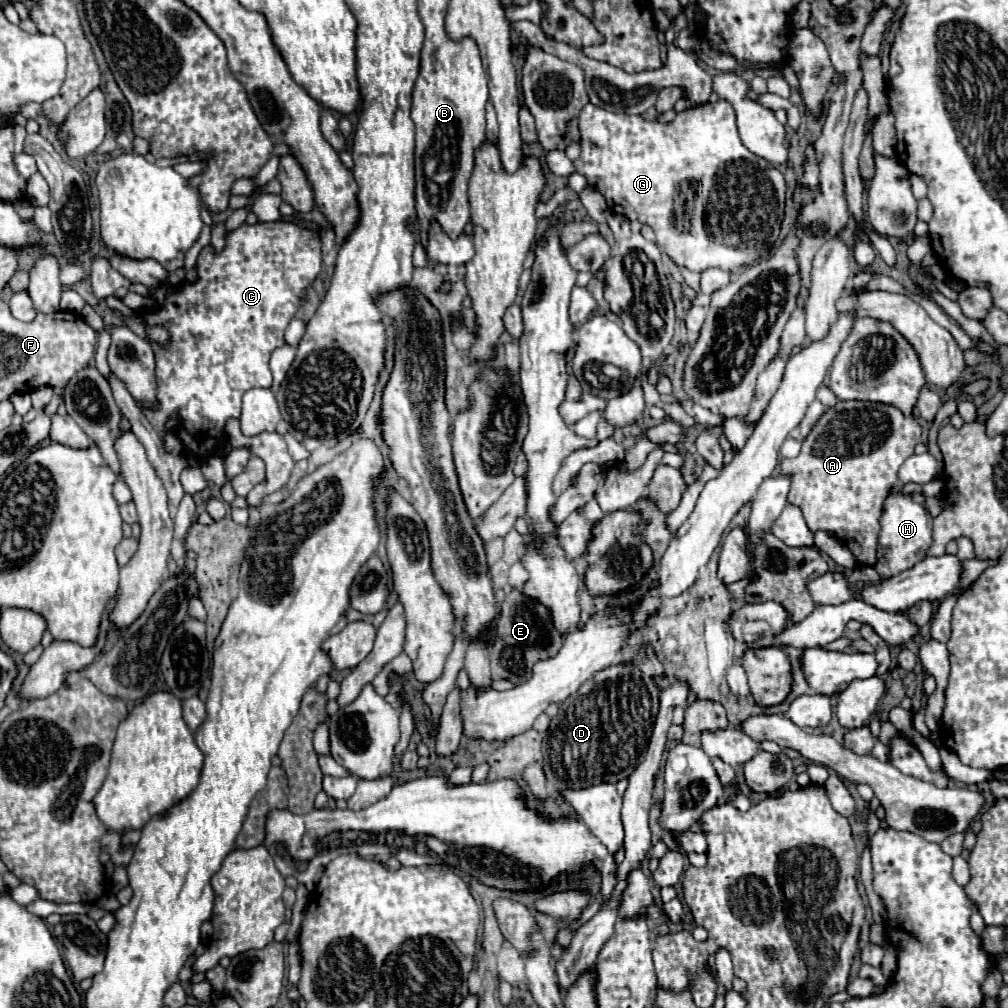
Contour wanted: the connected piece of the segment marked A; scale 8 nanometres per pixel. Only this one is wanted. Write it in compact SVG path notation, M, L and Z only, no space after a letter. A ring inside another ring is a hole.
M838 401L830 407L814 425L810 435L802 443L802 451L796 459L782 459L780 473L792 477L788 503L802 509L804 519L812 531L828 531L836 535L852 553L860 565L876 565L876 543L880 533L882 501L888 495L892 483L898 481L900 465L914 453L916 443L922 439L922 429L914 417L902 415L892 405L870 401Z

